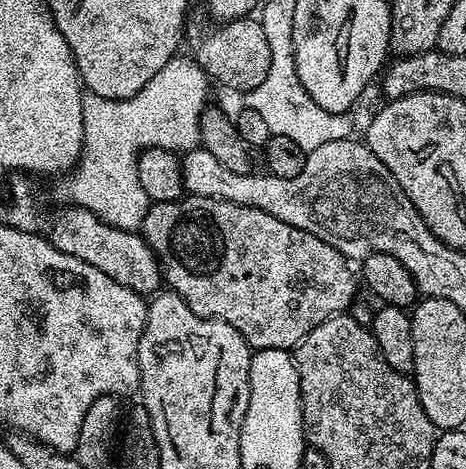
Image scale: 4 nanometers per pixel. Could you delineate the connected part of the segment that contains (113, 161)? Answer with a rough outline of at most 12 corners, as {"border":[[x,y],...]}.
{"border":[[177,56],[132,98],[85,93],[63,201],[139,231],[140,153],[200,146],[210,79]]}

